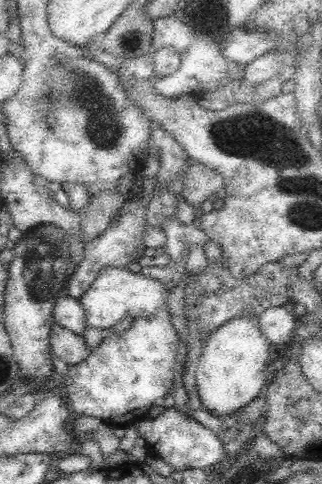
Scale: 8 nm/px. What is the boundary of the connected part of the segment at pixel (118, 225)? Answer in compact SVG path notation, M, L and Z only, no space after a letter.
M126 201L120 218L110 227L108 227L104 234L100 234L93 240L86 241L84 246L84 258L82 262L77 264L76 271L70 276L68 280L68 297L79 300L82 294L95 282L99 273L107 267L118 269L125 268L130 262L130 256L134 254L134 250L138 244L143 242L144 229L146 228L146 209L148 205L144 205L142 201Z

